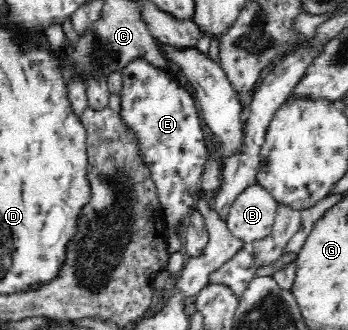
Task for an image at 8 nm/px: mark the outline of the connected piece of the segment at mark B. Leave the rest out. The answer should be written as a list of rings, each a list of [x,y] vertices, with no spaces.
[[[258,183],[244,188],[234,198],[226,214],[229,230],[250,243],[271,232],[278,202]]]

